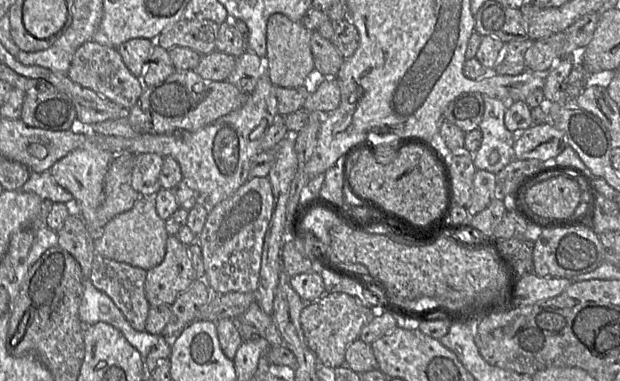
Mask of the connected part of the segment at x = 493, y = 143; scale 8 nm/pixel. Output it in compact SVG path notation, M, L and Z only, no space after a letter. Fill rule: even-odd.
M484 96L484 114L479 125L482 142L473 155L477 170L498 174L515 159L514 144L517 134L509 131L504 123L507 104L504 100ZM494 150L499 153L500 159L495 165L491 165L488 157Z

